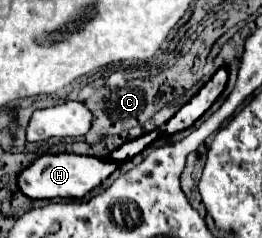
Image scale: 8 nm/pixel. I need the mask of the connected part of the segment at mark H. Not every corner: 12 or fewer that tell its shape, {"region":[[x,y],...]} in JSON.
{"region":[[44,154],[18,176],[30,198],[84,198],[120,164]]}

